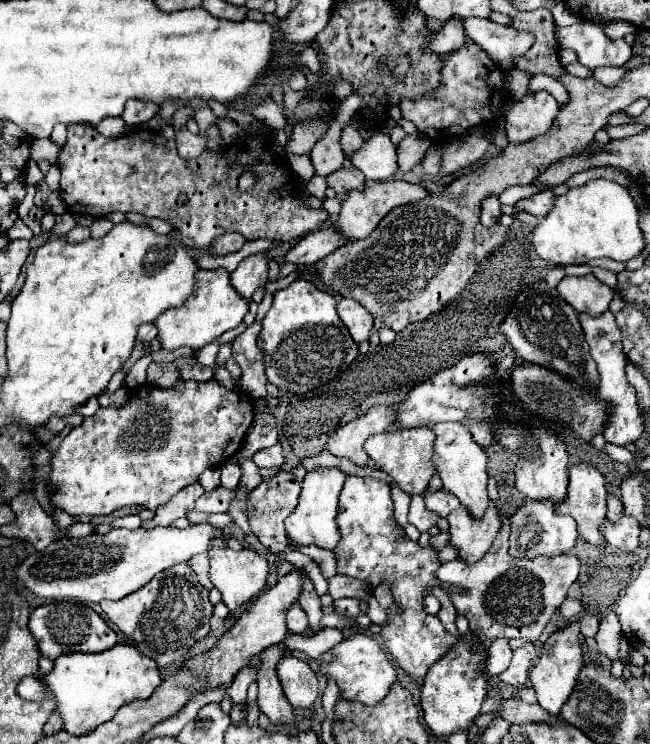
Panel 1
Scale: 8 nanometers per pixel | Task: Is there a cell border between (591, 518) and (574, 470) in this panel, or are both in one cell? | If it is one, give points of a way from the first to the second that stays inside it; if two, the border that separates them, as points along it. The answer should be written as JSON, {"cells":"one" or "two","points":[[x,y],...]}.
{"cells":"one","points":[[586,494]]}

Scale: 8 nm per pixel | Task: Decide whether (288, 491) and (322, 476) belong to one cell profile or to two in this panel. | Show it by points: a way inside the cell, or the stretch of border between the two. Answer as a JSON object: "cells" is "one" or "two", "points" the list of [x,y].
{"cells":"two","points":[[288,536],[284,522],[297,508],[302,489],[301,478]]}

